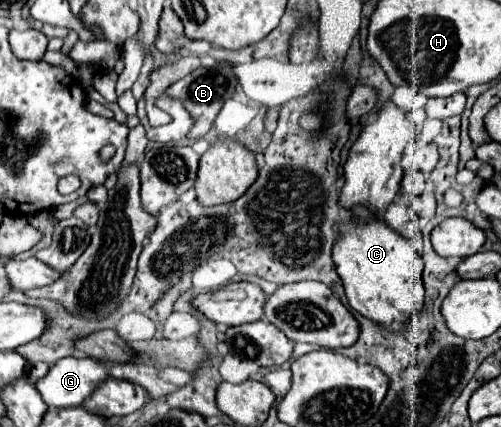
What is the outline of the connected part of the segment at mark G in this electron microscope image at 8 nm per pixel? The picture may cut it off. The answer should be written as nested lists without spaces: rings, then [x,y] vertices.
[[[68,356],[58,360],[44,378],[36,382],[36,390],[44,396],[46,406],[64,408],[80,406],[90,392],[108,378],[108,370],[88,356]]]

